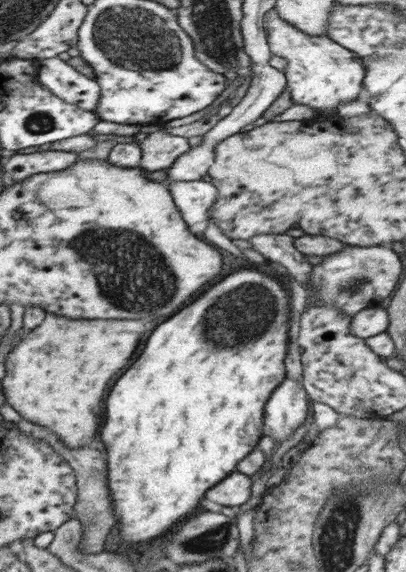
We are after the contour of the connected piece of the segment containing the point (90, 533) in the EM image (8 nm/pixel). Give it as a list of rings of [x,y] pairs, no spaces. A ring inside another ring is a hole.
[[[22,418],[16,425],[22,433],[30,436],[30,438],[36,438],[36,440],[48,443],[48,446],[52,447],[56,453],[60,454],[70,464],[70,467],[74,470],[78,496],[76,505],[74,505],[74,512],[83,528],[79,551],[84,554],[94,555],[104,552],[106,535],[102,529],[110,532],[112,526],[116,523],[115,515],[112,512],[112,499],[110,499],[106,453],[88,447],[68,448],[68,446],[62,444],[62,440],[54,433],[46,430],[44,426],[36,425],[27,419]]]

